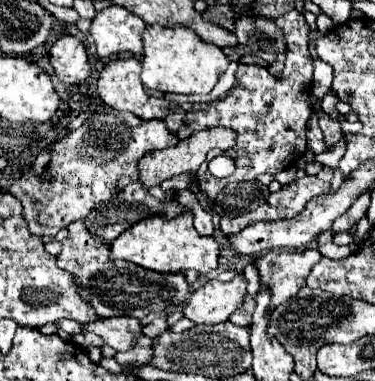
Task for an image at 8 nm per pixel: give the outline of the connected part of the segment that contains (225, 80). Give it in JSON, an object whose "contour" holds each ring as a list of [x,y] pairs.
{"contour":[[[231,62],[226,72],[219,78],[218,83],[213,90],[208,94],[201,95],[181,95],[175,93],[167,93],[164,98],[169,102],[176,102],[177,104],[182,103],[208,103],[226,96],[226,94],[234,86],[236,82],[235,74],[239,62]]]}

